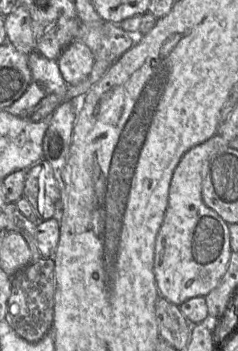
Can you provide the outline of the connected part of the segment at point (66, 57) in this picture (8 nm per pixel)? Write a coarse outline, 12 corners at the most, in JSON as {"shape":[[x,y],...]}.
{"shape":[[74,40],[58,58],[68,85],[92,71],[90,48]]}

